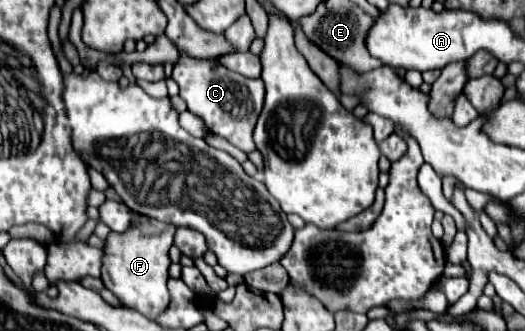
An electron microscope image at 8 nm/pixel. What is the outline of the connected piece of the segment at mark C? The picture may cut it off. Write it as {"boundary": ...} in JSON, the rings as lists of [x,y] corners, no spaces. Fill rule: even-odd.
{"boundary":[[[181,56],[179,64],[173,68],[173,80],[179,84],[179,96],[185,100],[187,110],[199,116],[209,132],[223,136],[233,146],[241,148],[245,154],[255,150],[253,128],[263,108],[265,86],[261,80],[251,80],[235,74],[221,66],[217,60],[199,60]]]}

